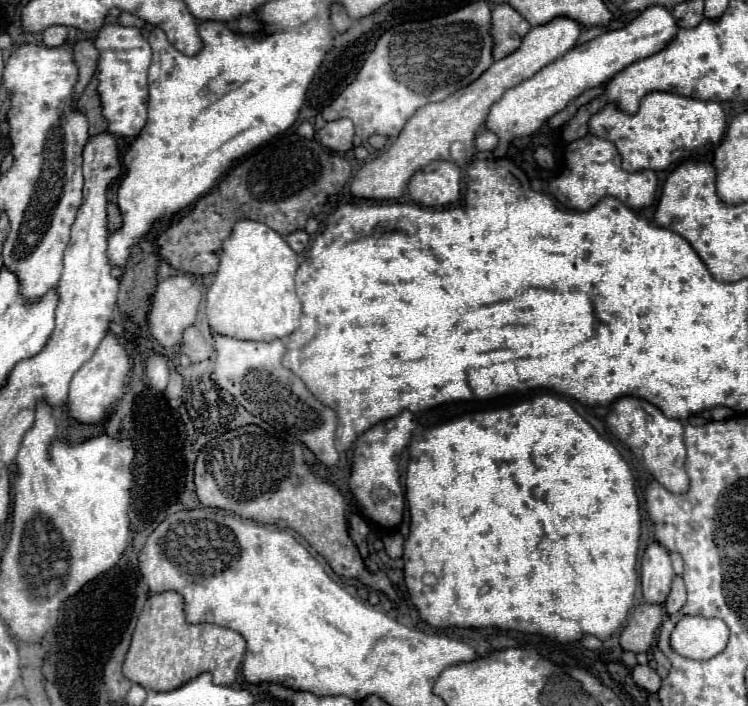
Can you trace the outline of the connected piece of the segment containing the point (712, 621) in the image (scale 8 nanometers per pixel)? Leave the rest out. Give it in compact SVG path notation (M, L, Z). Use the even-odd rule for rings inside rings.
M684 616L670 638L672 648L692 660L708 660L720 654L726 646L728 630L718 618Z

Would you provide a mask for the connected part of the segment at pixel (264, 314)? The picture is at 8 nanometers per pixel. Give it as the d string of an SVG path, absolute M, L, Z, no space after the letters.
M238 222L234 234L222 244L220 266L206 292L210 330L214 334L254 342L272 342L290 336L302 316L302 304L294 292L296 270L298 254L278 232L262 222Z

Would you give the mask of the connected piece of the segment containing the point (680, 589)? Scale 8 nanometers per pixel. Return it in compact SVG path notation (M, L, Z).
M676 576L674 582L672 582L670 596L668 596L666 604L664 604L664 606L666 606L666 612L668 612L668 614L676 614L676 612L680 612L680 608L684 606L684 602L686 602L686 588L684 588L682 578Z

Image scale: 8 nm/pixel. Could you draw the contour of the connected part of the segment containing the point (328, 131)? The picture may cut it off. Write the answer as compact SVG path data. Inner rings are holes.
M350 118L332 120L318 132L318 138L332 152L348 152L348 150L352 150L354 124Z

